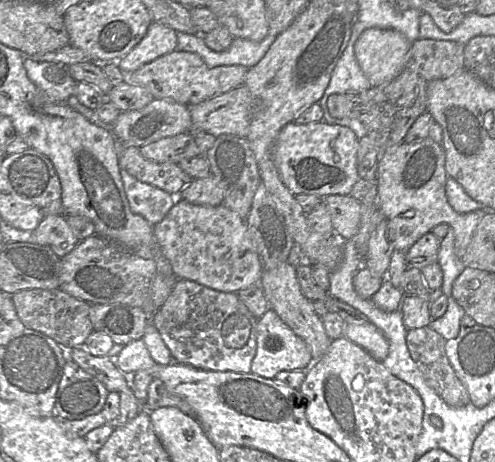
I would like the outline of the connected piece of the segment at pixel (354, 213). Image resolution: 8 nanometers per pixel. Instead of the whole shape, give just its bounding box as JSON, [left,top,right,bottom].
[322,195,361,240]

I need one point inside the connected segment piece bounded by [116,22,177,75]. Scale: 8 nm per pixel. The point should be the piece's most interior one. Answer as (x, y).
(159, 39)

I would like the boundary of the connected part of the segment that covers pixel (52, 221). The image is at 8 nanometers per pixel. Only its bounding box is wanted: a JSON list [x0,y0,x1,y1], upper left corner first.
[32,214,79,258]

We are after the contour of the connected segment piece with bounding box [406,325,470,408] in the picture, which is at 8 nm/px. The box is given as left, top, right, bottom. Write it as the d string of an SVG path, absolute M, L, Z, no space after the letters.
M429 325L408 330L406 344L409 354L419 369L425 383L449 406L460 408L470 403L464 384L456 375L445 352L446 340Z

